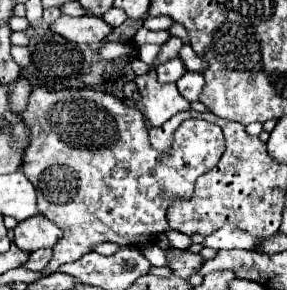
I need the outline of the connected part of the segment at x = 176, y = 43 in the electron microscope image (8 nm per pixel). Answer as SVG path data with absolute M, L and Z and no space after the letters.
M172 37L168 43L164 43L162 45L162 51L160 51L160 55L156 57L156 65L160 65L160 63L166 63L166 61L170 61L170 59L174 59L174 57L178 57L178 51L182 49L182 41L178 39L178 37Z

